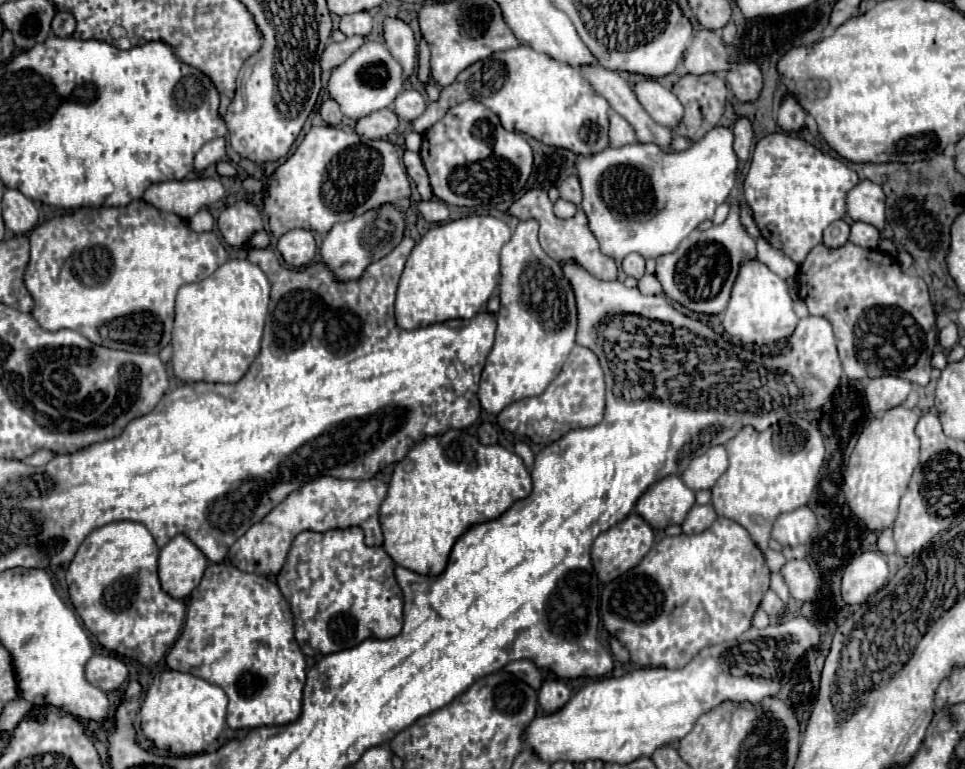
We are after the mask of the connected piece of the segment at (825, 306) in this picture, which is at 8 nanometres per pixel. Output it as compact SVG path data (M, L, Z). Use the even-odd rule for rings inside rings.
M821 242L807 254L803 264L799 266L795 280L797 280L795 282L797 294L807 304L809 314L823 316L831 322L843 370L851 380L899 376L917 386L929 384L931 356L937 344L937 324L927 284L919 276L901 272L897 260L881 252L879 248L869 250L855 246L851 242L845 242L843 246L837 248L829 248Z

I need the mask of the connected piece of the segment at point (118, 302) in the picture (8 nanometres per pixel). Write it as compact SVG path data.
M135 200L135 202L131 202L127 206L119 206L119 208L81 208L75 214L57 216L57 218L49 220L49 222L45 222L41 226L35 226L29 232L29 240L31 240L31 258L29 258L29 268L25 270L25 286L29 288L29 292L31 292L33 300L35 300L35 308L33 308L31 314L41 324L41 328L45 328L45 330L61 330L61 328L77 330L85 338L93 340L93 344L101 344L101 346L117 348L117 350L127 350L127 352L157 354L159 350L163 350L169 344L169 340L171 340L177 290L181 286L185 286L185 284L205 280L221 264L225 264L229 260L227 246L223 246L223 242L217 238L215 232L203 232L203 234L193 232L187 226L187 220L183 220L177 214L171 214L171 212L161 212L161 210L145 204L143 200Z

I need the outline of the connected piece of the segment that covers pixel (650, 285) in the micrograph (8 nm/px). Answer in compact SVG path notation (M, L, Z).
M645 274L639 282L637 282L637 288L643 292L643 294L661 294L661 282L657 280L655 274Z

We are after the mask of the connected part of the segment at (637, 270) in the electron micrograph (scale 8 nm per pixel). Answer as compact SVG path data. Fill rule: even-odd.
M629 254L623 258L621 268L627 276L633 276L639 280L645 274L645 258L641 254Z

